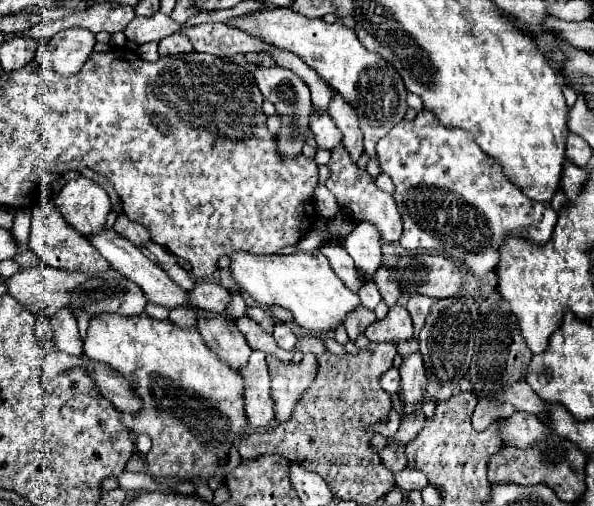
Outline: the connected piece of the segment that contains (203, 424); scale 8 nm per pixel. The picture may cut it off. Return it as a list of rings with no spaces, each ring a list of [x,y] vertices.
[[[103,314],[91,318],[89,334],[83,344],[85,356],[99,360],[115,368],[141,398],[143,406],[135,414],[121,414],[123,426],[133,434],[147,434],[153,440],[149,454],[145,456],[149,476],[175,476],[179,480],[201,478],[209,480],[215,476],[219,464],[227,460],[231,446],[245,434],[245,386],[239,372],[231,372],[221,360],[215,360],[213,352],[203,344],[203,338],[195,328],[179,328],[169,320],[151,320],[147,314],[141,316],[115,316]]]

